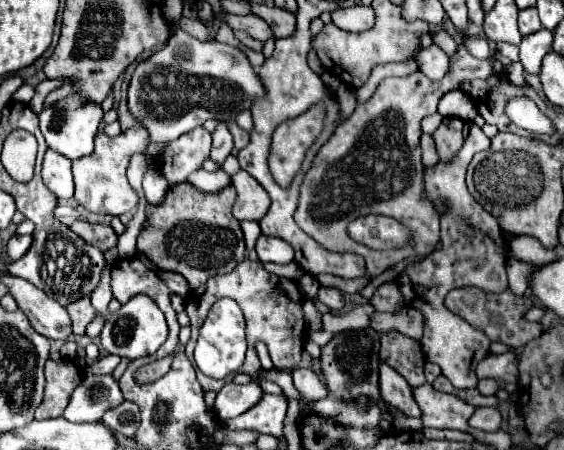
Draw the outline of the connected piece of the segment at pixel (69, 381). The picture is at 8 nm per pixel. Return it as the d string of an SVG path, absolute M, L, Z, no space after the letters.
M48 359L44 373L46 373L46 391L42 405L36 409L36 419L54 419L64 413L70 393L82 379L82 371L74 367L72 361Z

